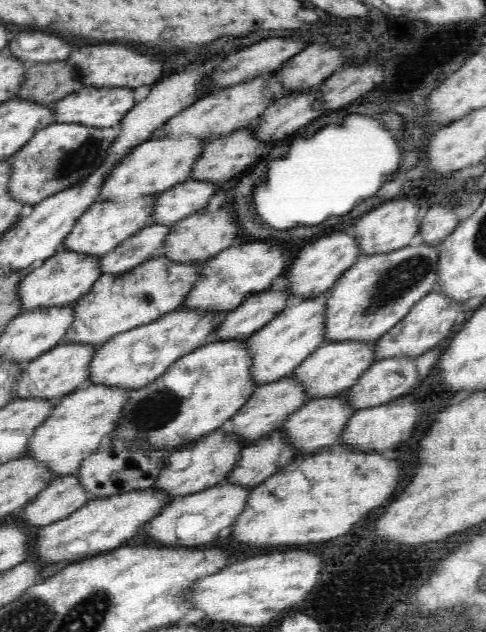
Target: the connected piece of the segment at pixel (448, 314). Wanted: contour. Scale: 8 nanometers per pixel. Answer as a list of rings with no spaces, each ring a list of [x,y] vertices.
[[[431,291],[426,297],[417,301],[408,315],[402,321],[397,322],[380,339],[378,339],[372,349],[373,363],[382,360],[414,360],[428,351],[432,351],[444,339],[448,339],[456,317],[462,317],[462,309],[468,305],[450,304],[440,292]]]

